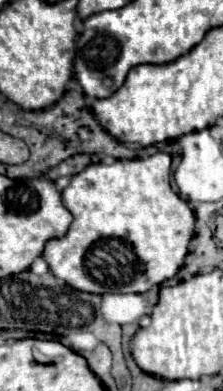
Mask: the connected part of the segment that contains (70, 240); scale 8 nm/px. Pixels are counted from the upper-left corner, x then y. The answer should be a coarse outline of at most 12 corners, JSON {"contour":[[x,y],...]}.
{"contour":[[171,155],[71,177],[43,249],[87,293],[145,293],[189,251]]}

